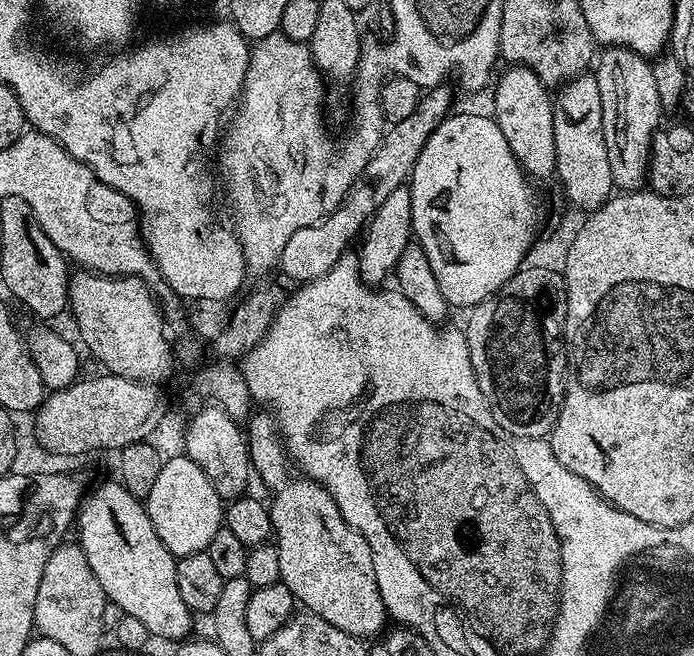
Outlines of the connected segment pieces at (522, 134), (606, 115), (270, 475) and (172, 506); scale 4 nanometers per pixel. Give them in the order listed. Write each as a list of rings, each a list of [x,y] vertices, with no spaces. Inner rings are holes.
[[[508,66],[505,69],[496,84],[496,89],[495,84],[491,89],[491,92],[493,91],[491,111],[494,113],[498,130],[502,130],[502,138],[506,138],[506,146],[510,146],[525,176],[533,181],[548,179],[551,181],[556,170],[553,97],[538,78],[538,74],[534,74],[534,70],[519,66]]]
[[[605,47],[599,53],[594,75],[602,94],[602,134],[606,134],[606,158],[610,158],[612,183],[620,190],[636,190],[648,175],[652,135],[661,127],[662,109],[652,64],[629,48]]]
[[[267,411],[258,412],[246,420],[248,460],[253,473],[260,475],[261,482],[272,491],[272,535],[278,550],[280,580],[307,611],[330,622],[330,626],[338,626],[351,636],[379,637],[389,615],[378,590],[374,558],[366,538],[346,523],[322,485],[294,470],[275,419]]]
[[[177,454],[161,463],[158,479],[146,498],[146,507],[150,522],[154,522],[154,530],[158,538],[170,550],[172,555],[179,558],[186,554],[203,552],[210,546],[210,538],[218,534],[224,524],[224,509],[220,496],[214,490],[210,478],[194,466],[190,457]]]

